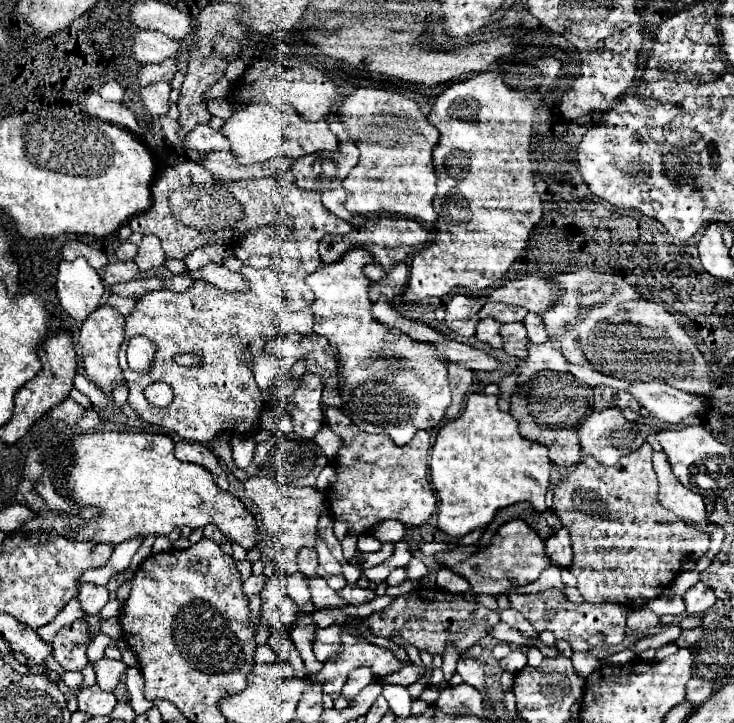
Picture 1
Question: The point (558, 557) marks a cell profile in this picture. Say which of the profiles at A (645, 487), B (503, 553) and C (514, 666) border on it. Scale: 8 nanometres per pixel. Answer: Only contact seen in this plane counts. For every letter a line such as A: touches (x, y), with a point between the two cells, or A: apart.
A: touches (570, 545)
B: touches (546, 553)
C: apart

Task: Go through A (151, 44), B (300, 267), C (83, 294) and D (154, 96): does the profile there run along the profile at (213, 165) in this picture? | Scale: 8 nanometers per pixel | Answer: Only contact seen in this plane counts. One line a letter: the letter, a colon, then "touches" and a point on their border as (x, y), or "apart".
A: apart
B: touches (218, 179)
C: apart
D: apart

